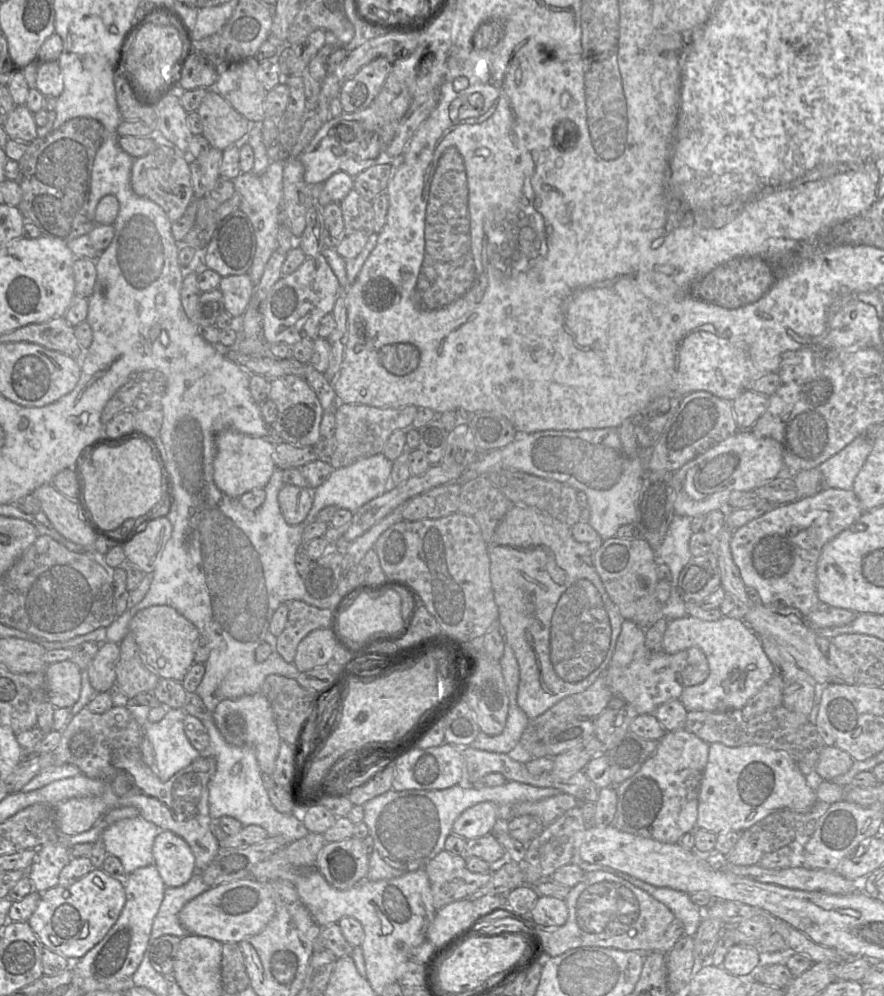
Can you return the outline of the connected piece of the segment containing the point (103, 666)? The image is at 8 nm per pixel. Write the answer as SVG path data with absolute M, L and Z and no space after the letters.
M106 641L99 644L99 649L88 666L88 678L91 686L99 692L109 692L116 682L116 664L120 655L119 643Z

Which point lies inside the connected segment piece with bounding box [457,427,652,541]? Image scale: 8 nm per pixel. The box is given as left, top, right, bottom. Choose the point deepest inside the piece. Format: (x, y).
(592, 460)

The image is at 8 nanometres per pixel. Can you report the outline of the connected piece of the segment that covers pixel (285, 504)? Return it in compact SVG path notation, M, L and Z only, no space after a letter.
M284 485L278 494L281 513L287 524L301 524L313 505L313 490L294 485Z

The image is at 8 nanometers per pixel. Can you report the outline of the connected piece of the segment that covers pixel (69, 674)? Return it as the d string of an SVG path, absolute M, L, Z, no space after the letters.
M72 660L48 664L44 670L47 700L55 708L71 708L79 699L81 670Z

